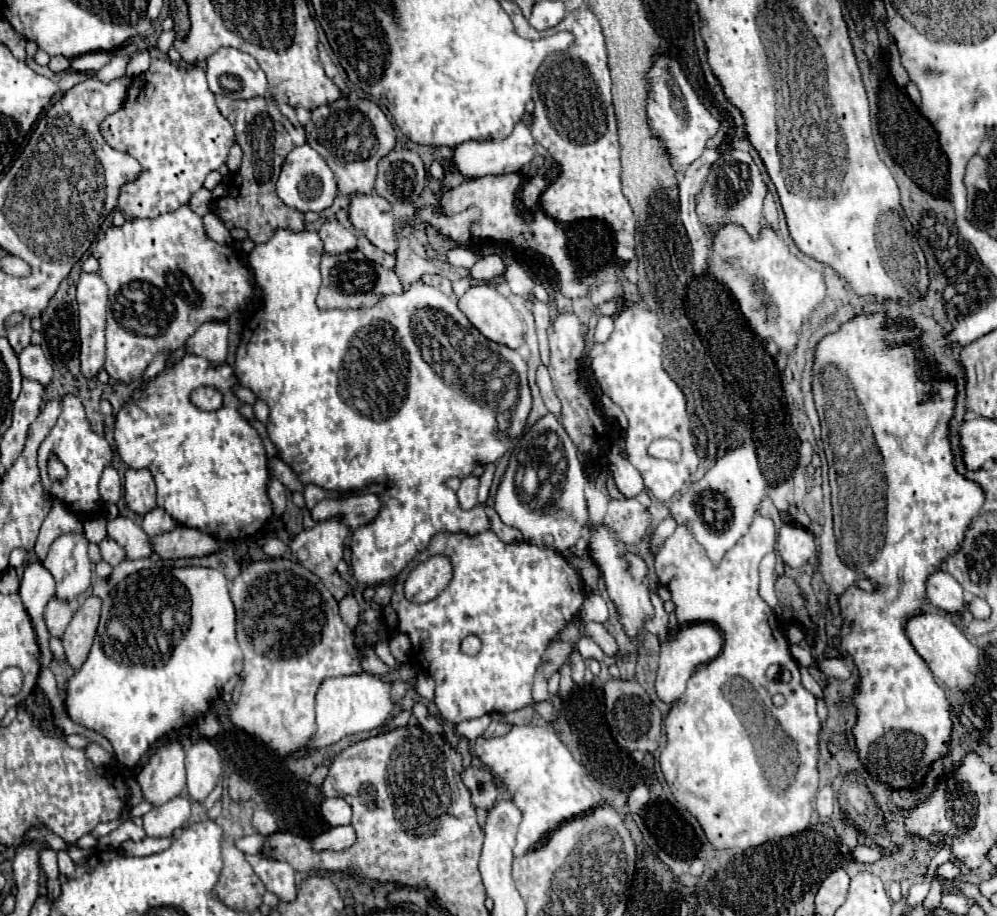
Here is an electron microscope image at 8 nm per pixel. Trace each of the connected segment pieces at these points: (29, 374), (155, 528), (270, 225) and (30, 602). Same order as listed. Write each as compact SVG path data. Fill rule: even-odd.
M29 345L27 349L23 349L19 353L19 367L21 367L21 375L41 383L43 387L47 387L53 379L53 367L51 363L45 359L43 349L39 345Z
M155 507L145 515L145 521L141 527L147 535L153 535L153 533L165 533L165 529L173 529L173 525L177 523L171 519L171 515L167 515L161 507Z
M215 95L215 103L217 103L217 109L231 121L235 129L237 143L243 147L243 161L239 171L233 173L227 185L227 197L213 199L209 209L215 215L219 215L219 219L225 223L227 229L243 227L249 233L249 239L253 239L255 243L269 241L275 229L303 231L305 229L303 213L289 209L275 195L275 183L287 153L293 147L305 143L305 133L293 127L289 119L277 111L273 101L265 97L253 97L249 101L231 101L227 97ZM241 111L243 111L243 117L241 117Z
M33 559L25 565L19 595L27 613L31 615L31 623L37 633L37 641L41 647L41 665L49 667L53 657L49 651L49 633L43 621L43 609L49 603L49 599L55 597L55 579L41 559Z

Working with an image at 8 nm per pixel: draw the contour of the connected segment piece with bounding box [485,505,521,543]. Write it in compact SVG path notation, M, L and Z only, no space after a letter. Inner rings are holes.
M487 505L487 507L485 507L485 513L487 513L489 521L491 521L493 533L495 533L501 541L505 541L505 543L517 543L517 541L521 541L521 533L519 533L517 529L513 529L513 527L503 525L503 521L499 519L499 515L497 515L497 511L495 511L493 507Z

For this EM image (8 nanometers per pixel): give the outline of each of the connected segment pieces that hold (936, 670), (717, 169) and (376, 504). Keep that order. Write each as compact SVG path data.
M921 613L909 619L905 629L915 651L925 659L939 685L955 691L969 691L973 687L975 673L981 669L981 651L943 613Z
M737 149L723 151L721 157L711 165L709 177L697 195L697 215L701 225L705 227L705 235L713 239L719 229L733 223L745 227L753 239L759 239L759 231L763 225L765 195L767 195L767 187L761 179L761 171L755 165L753 157Z
M353 495L353 497L329 497L319 501L311 509L311 519L315 523L329 521L339 517L349 529L357 529L359 525L369 523L377 511L381 509L381 501L377 495Z

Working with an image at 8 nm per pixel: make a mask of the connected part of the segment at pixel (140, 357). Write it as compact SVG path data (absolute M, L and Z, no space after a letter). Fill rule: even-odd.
M187 205L153 219L131 219L121 227L109 227L93 247L93 257L99 261L99 275L109 287L105 371L121 383L139 379L157 353L183 347L203 323L227 321L255 293L251 271L229 245L219 245L205 235L201 217Z

